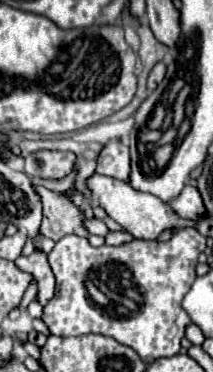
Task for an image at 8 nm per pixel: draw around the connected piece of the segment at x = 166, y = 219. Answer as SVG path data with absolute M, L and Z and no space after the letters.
M94 174L88 180L88 186L94 194L100 196L100 206L108 212L108 216L112 220L116 220L126 232L130 232L134 238L140 240L158 240L158 236L164 230L180 230L180 228L196 228L194 220L184 220L180 216L176 216L176 212L172 212L172 208L168 204L164 204L160 198L146 194L146 192L136 192L130 184L120 182L116 178L108 178L108 176L100 176Z

